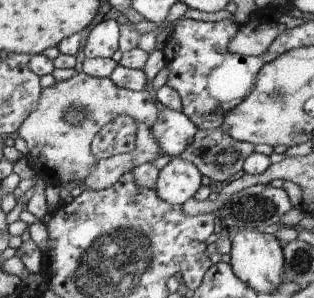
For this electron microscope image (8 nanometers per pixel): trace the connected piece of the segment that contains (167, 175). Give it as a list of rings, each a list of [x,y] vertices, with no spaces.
[[[175,158],[159,171],[155,190],[161,200],[182,206],[195,196],[203,175],[192,162]]]

